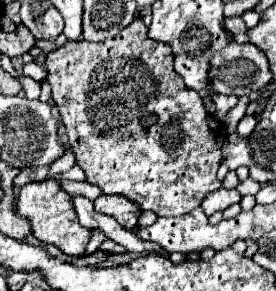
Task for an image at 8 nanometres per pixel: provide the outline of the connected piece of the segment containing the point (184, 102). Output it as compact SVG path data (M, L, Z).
M135 18L125 30L121 30L115 38L103 40L103 42L89 42L89 40L69 40L63 46L51 50L47 54L47 82L53 88L53 102L59 108L61 114L61 122L65 126L65 134L69 138L69 148L73 150L79 166L83 168L83 172L87 174L87 182L99 186L105 194L121 194L127 196L129 200L137 202L141 206L141 210L151 210L157 216L181 216L187 214L195 208L201 206L203 198L211 192L215 192L217 188L221 188L221 182L217 180L217 168L221 164L221 148L223 148L223 138L227 138L225 126L221 126L219 122L211 122L209 112L203 104L203 98L197 96L197 92L193 92L191 88L185 86L185 82L181 80L181 76L177 76L177 72L173 70L173 54L169 44L161 44L155 40L149 40L147 36L147 26L143 24L141 18Z

